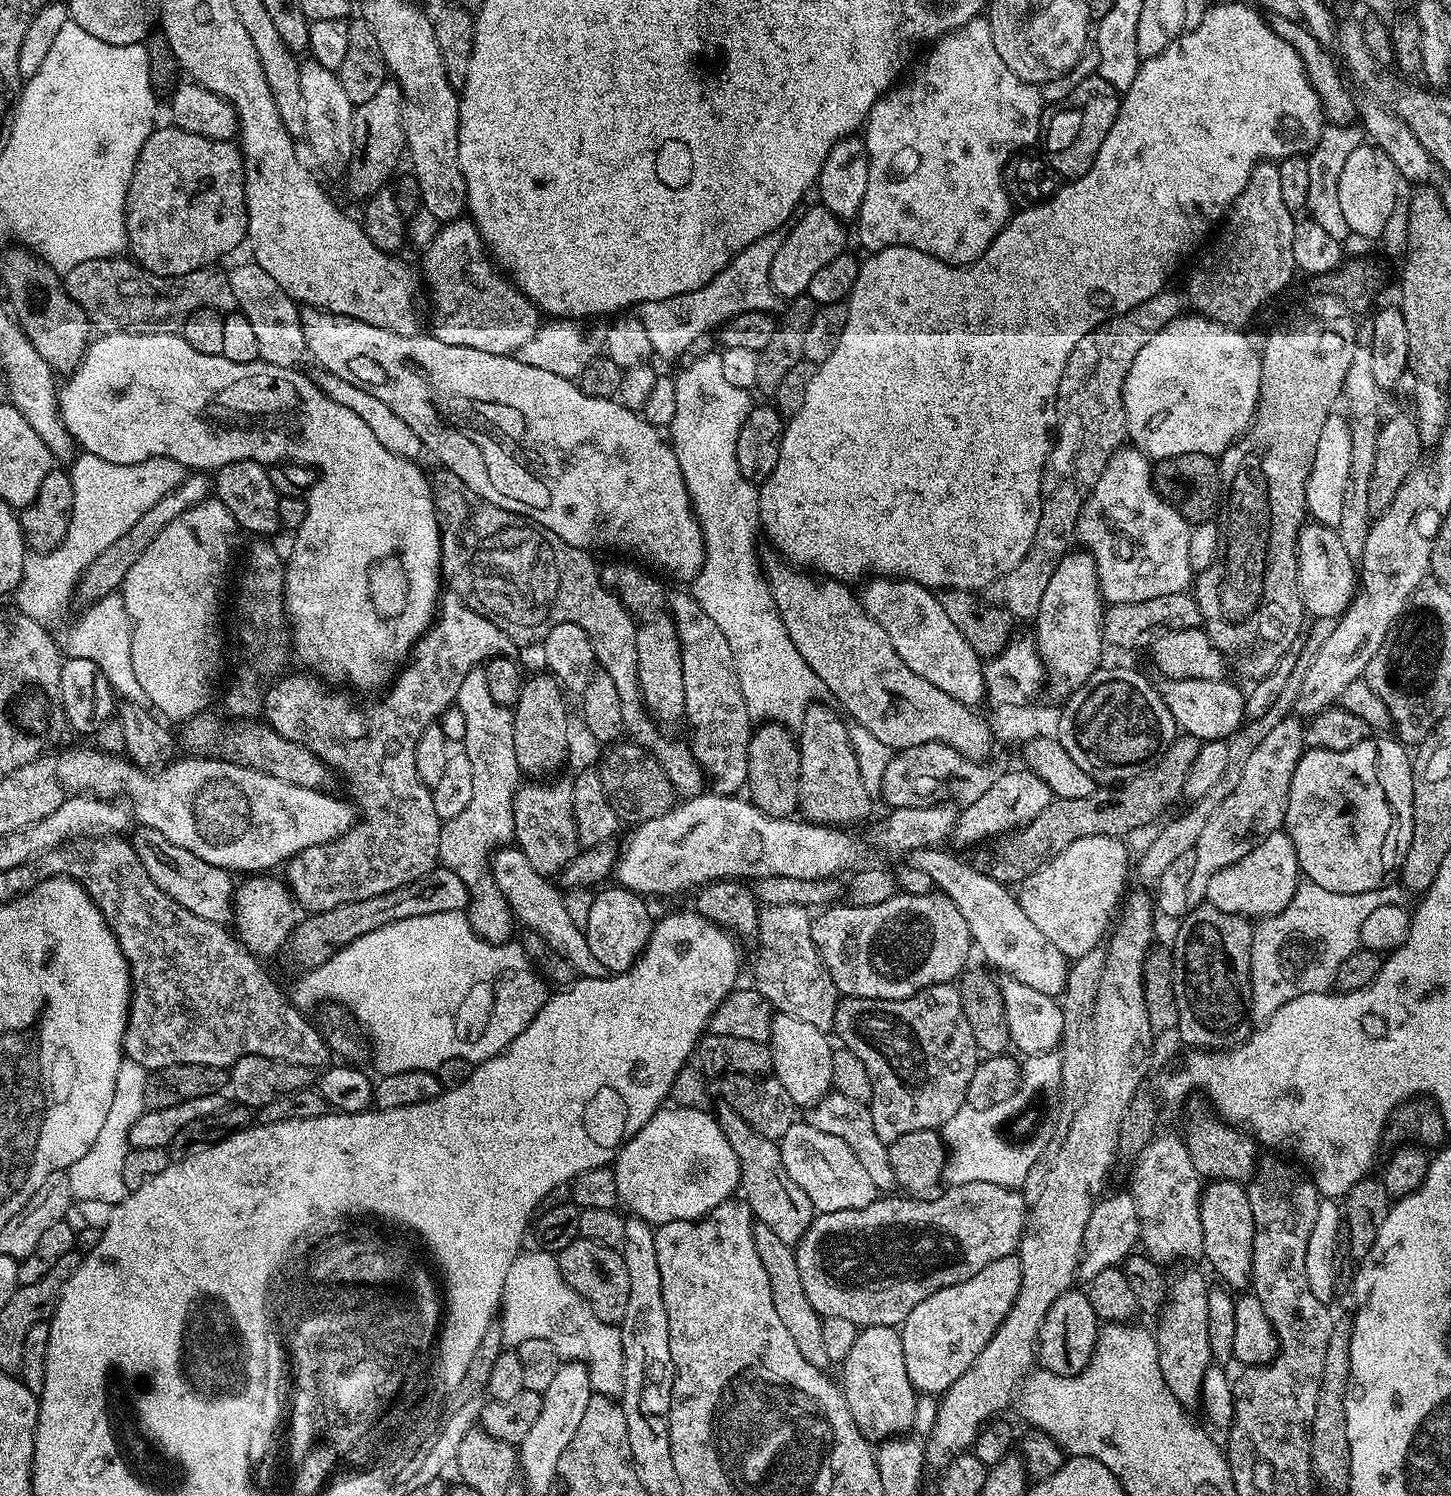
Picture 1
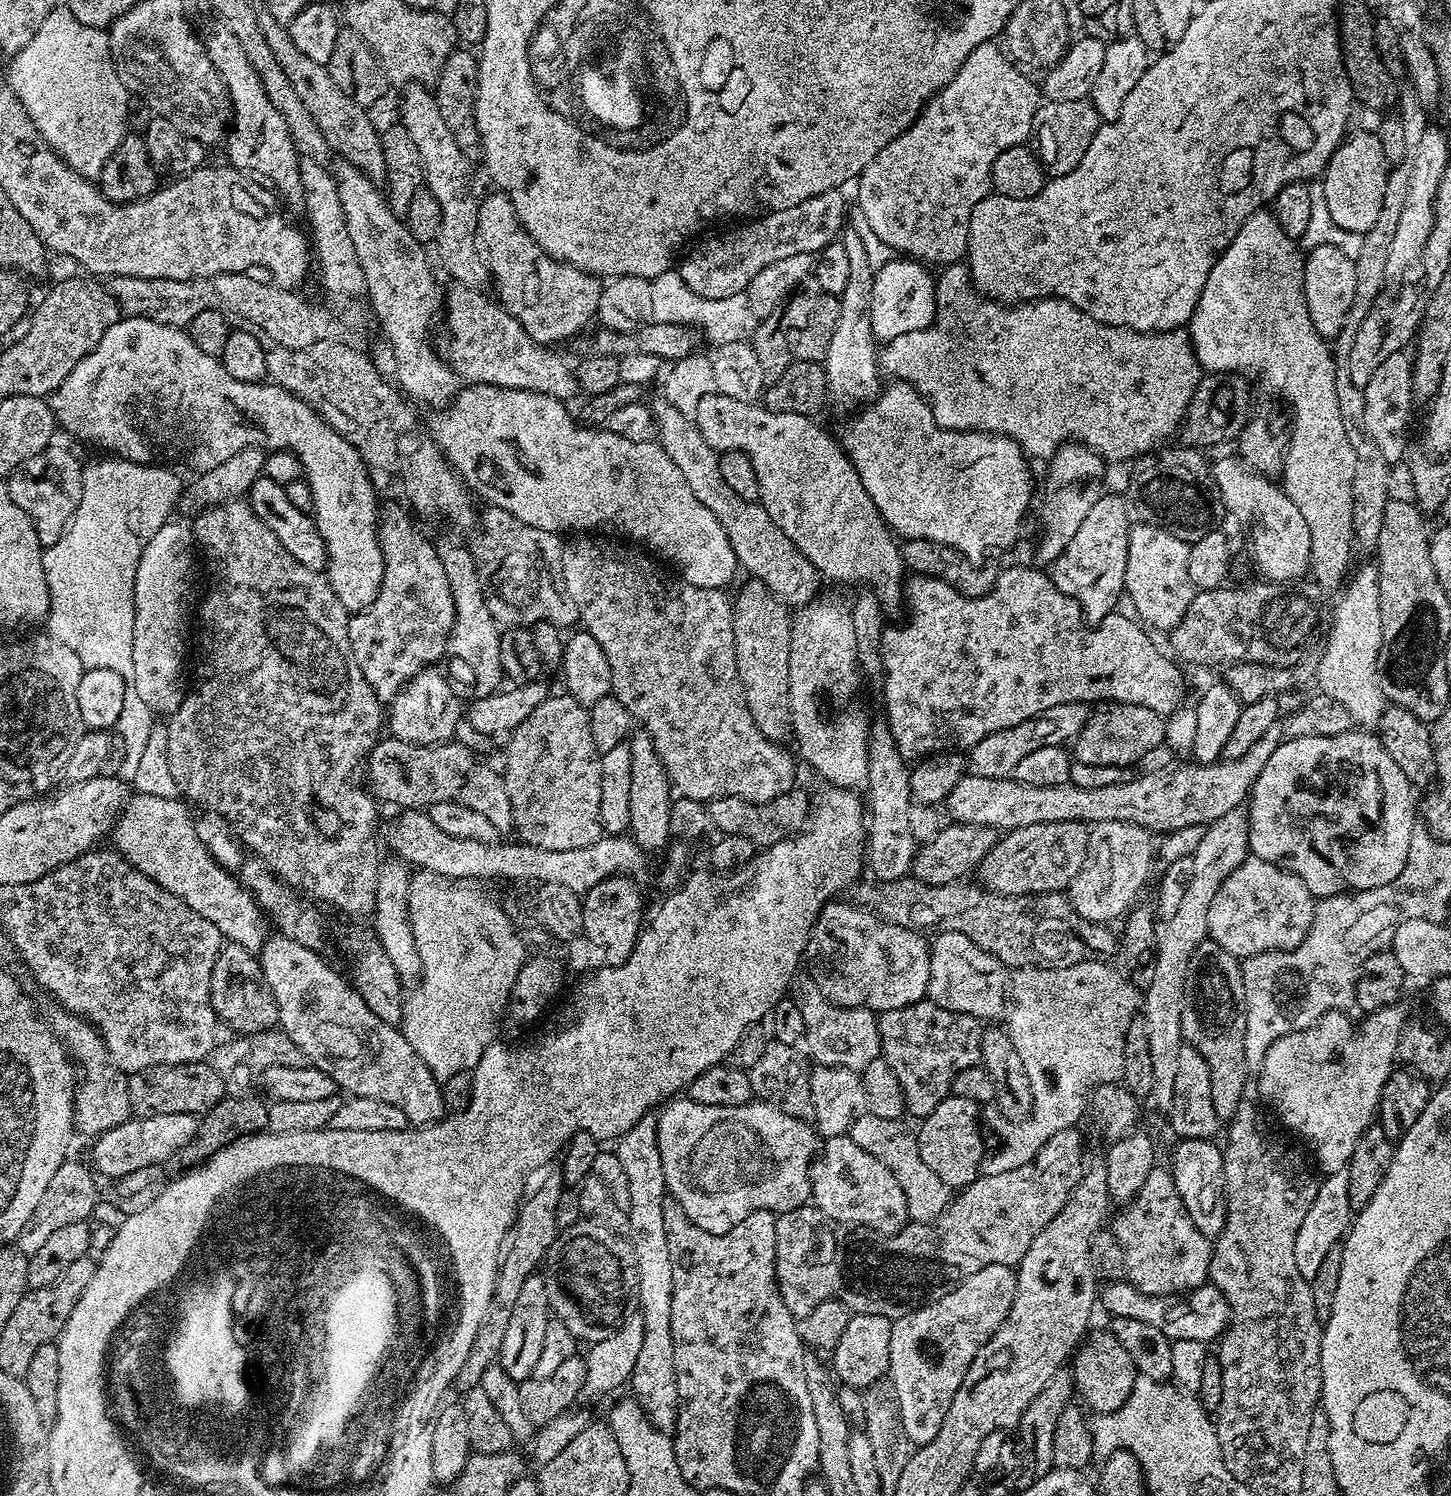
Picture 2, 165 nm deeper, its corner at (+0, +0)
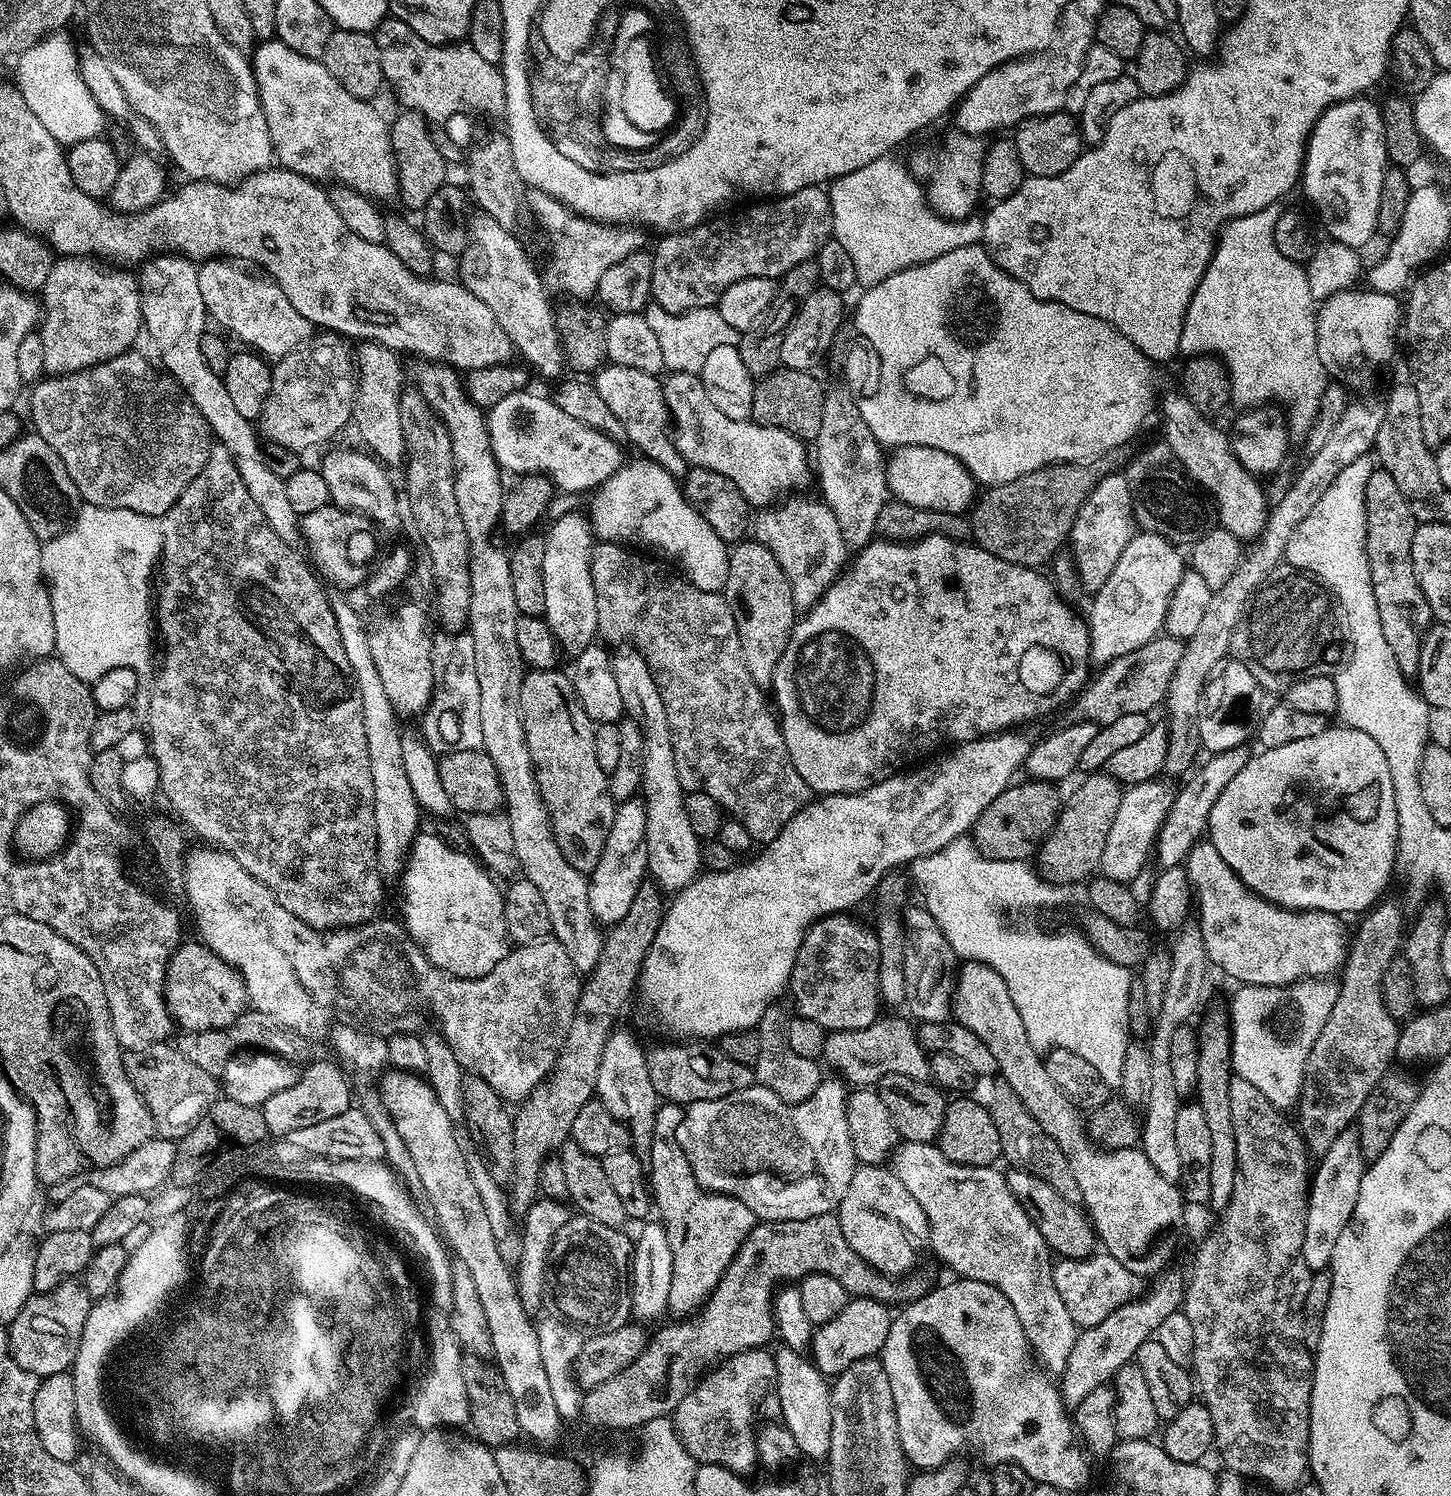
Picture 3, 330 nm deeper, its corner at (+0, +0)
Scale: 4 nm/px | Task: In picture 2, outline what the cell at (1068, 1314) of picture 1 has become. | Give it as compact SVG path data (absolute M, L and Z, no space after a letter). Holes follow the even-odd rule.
M1092 1330L1084 1336L1071 1357L1070 1371L1075 1395L1081 1396L1085 1400L1083 1403L1089 1409L1092 1407L1091 1411L1096 1414L1119 1410L1126 1402L1126 1398L1130 1398L1130 1390L1134 1390L1134 1382L1138 1375L1135 1362L1109 1330L1103 1332Z

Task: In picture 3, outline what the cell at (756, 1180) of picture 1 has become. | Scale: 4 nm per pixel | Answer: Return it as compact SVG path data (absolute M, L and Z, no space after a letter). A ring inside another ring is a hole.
M695 1038L676 1043L680 1044L656 1044L646 1052L650 1082L654 1082L654 1090L661 1101L687 1106L694 1102L726 1098L753 1087L753 1069L742 1066L742 1062L734 1062L734 1058L726 1058L715 1043Z

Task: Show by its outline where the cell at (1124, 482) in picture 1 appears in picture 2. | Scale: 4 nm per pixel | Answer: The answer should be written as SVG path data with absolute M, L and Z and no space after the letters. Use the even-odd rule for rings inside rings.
M1151 523L1131 525L1128 533L1124 591L1127 599L1132 599L1137 612L1135 615L1143 623L1149 629L1157 628L1161 634L1167 634L1178 626L1178 622L1182 622L1182 614L1186 614L1186 606L1190 606L1194 595L1190 570L1186 570L1190 546L1182 542L1182 538L1174 538L1174 534L1170 534L1159 523Z

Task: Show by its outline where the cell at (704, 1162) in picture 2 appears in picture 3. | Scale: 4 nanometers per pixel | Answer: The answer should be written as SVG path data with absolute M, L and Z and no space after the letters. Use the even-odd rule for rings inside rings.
M821 1079L816 1093L806 1102L797 1104L784 1104L782 1098L778 1098L778 1094L759 1086L753 1086L730 1094L726 1098L714 1098L706 1102L694 1102L687 1105L684 1108L684 1117L678 1126L676 1137L686 1154L686 1162L690 1162L690 1170L694 1170L694 1178L698 1178L701 1186L709 1192L720 1192L725 1197L728 1196L728 1188L732 1188L732 1196L738 1198L746 1206L750 1206L750 1210L764 1220L801 1220L802 1218L820 1217L826 1213L835 1213L839 1209L846 1190L850 1190L850 1178L854 1178L858 1161L854 1154L854 1146L850 1142L850 1126L846 1122L846 1106L850 1092L843 1079L832 1079L836 1080Z

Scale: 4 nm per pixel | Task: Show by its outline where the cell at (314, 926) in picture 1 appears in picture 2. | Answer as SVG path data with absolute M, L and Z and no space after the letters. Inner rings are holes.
M231 942L225 943L212 971L210 998L217 1016L233 1033L266 1032L279 1025L278 1006L275 1002L260 1004L260 986L262 990L260 961L254 955L253 949L243 948L240 944Z

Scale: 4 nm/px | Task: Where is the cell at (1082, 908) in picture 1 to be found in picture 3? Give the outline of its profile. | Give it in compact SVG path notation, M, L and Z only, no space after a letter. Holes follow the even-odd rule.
M1160 778L1147 780L1141 784L1129 784L1123 789L1121 805L1118 807L1113 825L1110 826L1110 832L1106 837L1105 850L1102 851L1099 871L1103 875L1109 876L1112 880L1132 882L1132 879L1143 870L1144 862L1147 858L1148 860L1150 858L1150 853L1153 851L1156 842L1156 836L1160 833L1162 822L1172 805L1173 793L1170 791L1170 788L1168 792L1167 786L1162 781L1163 779Z

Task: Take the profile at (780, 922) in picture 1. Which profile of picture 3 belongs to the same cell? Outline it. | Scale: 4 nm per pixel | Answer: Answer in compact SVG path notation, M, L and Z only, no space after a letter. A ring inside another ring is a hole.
M903 1015L886 1016L877 1018L862 1030L827 1033L824 1037L823 1063L828 1063L836 1071L833 1073L839 1074L852 1086L879 1085L880 1079L886 1074L906 1074L906 1078L914 1078L914 1082L929 1083L932 1075L929 1057L920 1047L916 1028Z

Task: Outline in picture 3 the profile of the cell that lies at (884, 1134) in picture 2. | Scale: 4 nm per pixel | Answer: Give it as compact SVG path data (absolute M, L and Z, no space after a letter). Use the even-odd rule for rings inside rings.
M909 1140L897 1143L890 1156L890 1168L895 1172L898 1182L902 1182L906 1190L910 1190L914 1202L922 1206L922 1214L926 1214L931 1251L936 1251L937 1258L942 1260L946 1267L953 1268L957 1277L986 1282L1002 1290L1002 1294L1006 1294L1006 1298L1014 1306L1018 1322L1022 1322L1028 1347L1032 1349L1039 1367L1053 1378L1063 1376L1066 1362L1070 1359L1070 1350L1074 1350L1078 1329L1054 1286L1053 1253L1042 1234L1038 1234L1038 1228L1034 1226L1031 1218L1010 1194L1007 1175L1003 1171L1000 1173L999 1167L996 1166L983 1168L950 1162L950 1158L946 1158L946 1154L942 1154L942 1150L935 1143L923 1144Z

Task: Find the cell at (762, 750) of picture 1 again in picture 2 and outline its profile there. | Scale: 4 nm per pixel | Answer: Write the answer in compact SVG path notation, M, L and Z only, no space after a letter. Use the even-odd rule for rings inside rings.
M745 579L740 593L731 601L732 633L736 647L736 669L750 710L750 718L765 738L777 745L793 735L790 710L790 638L789 611L768 592L760 580Z

